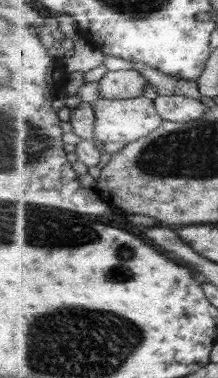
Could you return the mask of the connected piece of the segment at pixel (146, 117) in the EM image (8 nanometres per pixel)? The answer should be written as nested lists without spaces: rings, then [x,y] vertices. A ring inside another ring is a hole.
[[[145,96],[131,99],[99,98],[93,105],[96,114],[95,139],[103,143],[123,142],[128,145],[157,131],[164,122],[160,112],[157,112],[153,99]]]

